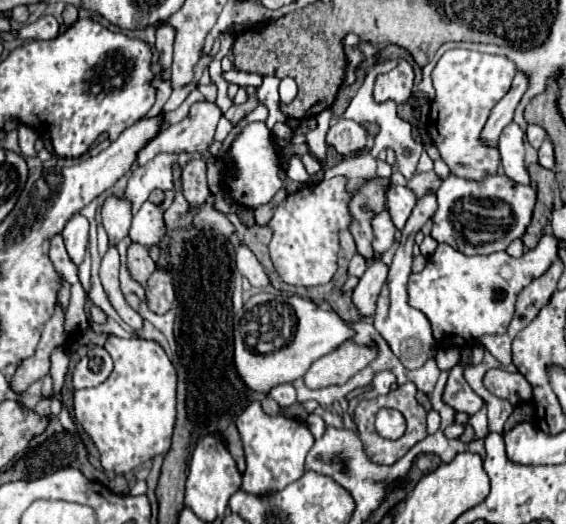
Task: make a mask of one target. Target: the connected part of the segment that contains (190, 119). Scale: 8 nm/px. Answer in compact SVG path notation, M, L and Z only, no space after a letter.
M198 101L198 103L194 103L194 105L190 107L188 117L186 117L184 121L160 129L158 135L156 135L154 139L150 139L150 141L138 151L138 163L144 165L144 163L148 163L154 155L158 155L158 153L162 153L162 151L166 151L166 153L180 153L180 151L194 153L194 151L198 151L198 153L202 153L202 157L208 161L208 183L210 183L210 189L212 189L212 191L214 191L214 189L220 189L224 165L218 163L218 161L214 159L214 155L210 153L210 145L212 145L212 141L214 141L216 123L218 123L220 117L222 117L222 111L220 111L220 107L218 107L216 103L210 103L210 101Z

